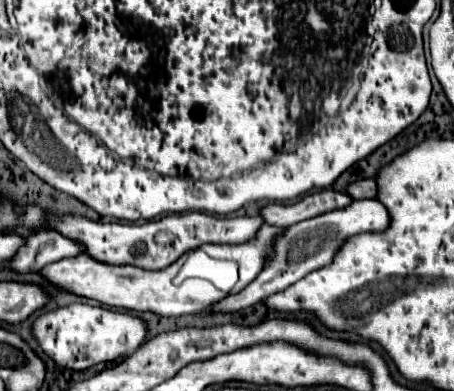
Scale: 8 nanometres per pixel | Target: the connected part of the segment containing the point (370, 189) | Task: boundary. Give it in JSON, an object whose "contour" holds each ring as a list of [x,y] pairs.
{"contour":[[[362,178],[362,180],[356,180],[352,182],[346,192],[354,198],[354,200],[360,200],[360,198],[376,198],[376,178]]]}

